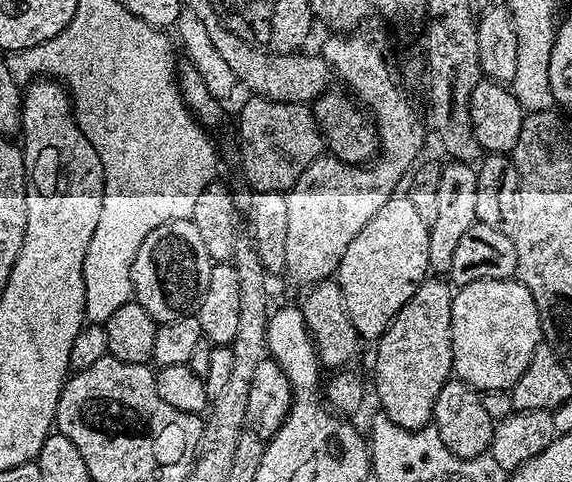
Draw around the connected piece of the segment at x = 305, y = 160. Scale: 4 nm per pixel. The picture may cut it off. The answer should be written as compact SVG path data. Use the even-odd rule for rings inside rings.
M248 97L240 111L240 159L244 162L244 179L253 192L291 191L292 186L306 173L314 160L325 154L324 139L307 103L283 103L263 97Z

